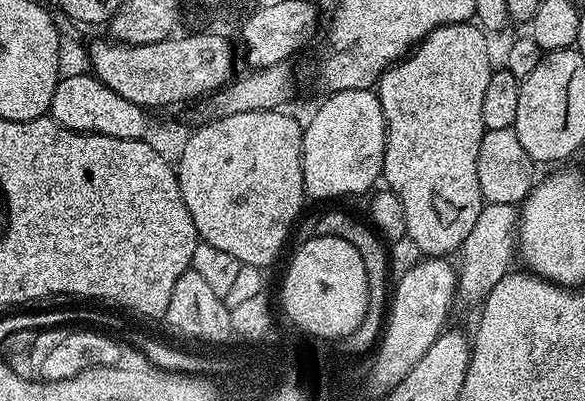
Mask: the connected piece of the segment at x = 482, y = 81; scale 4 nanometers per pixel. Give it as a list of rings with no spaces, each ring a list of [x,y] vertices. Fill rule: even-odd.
[[[471,21],[454,23],[453,25],[445,25],[444,27],[433,29],[433,33],[426,35],[419,42],[418,47],[414,48],[410,54],[387,68],[377,84],[377,94],[381,101],[381,109],[383,110],[385,125],[387,126],[382,178],[385,180],[385,183],[387,179],[386,186],[393,193],[397,193],[397,197],[401,197],[401,201],[405,205],[407,239],[410,242],[415,242],[416,249],[423,251],[419,253],[427,257],[447,257],[452,253],[458,252],[462,248],[465,237],[469,237],[473,225],[477,222],[477,217],[481,217],[481,209],[485,200],[481,193],[481,184],[477,182],[477,149],[481,149],[481,141],[483,140],[485,130],[481,121],[481,100],[485,97],[485,89],[489,86],[489,77],[493,70],[491,55],[487,52],[486,38],[488,39],[488,36],[483,28]]]

